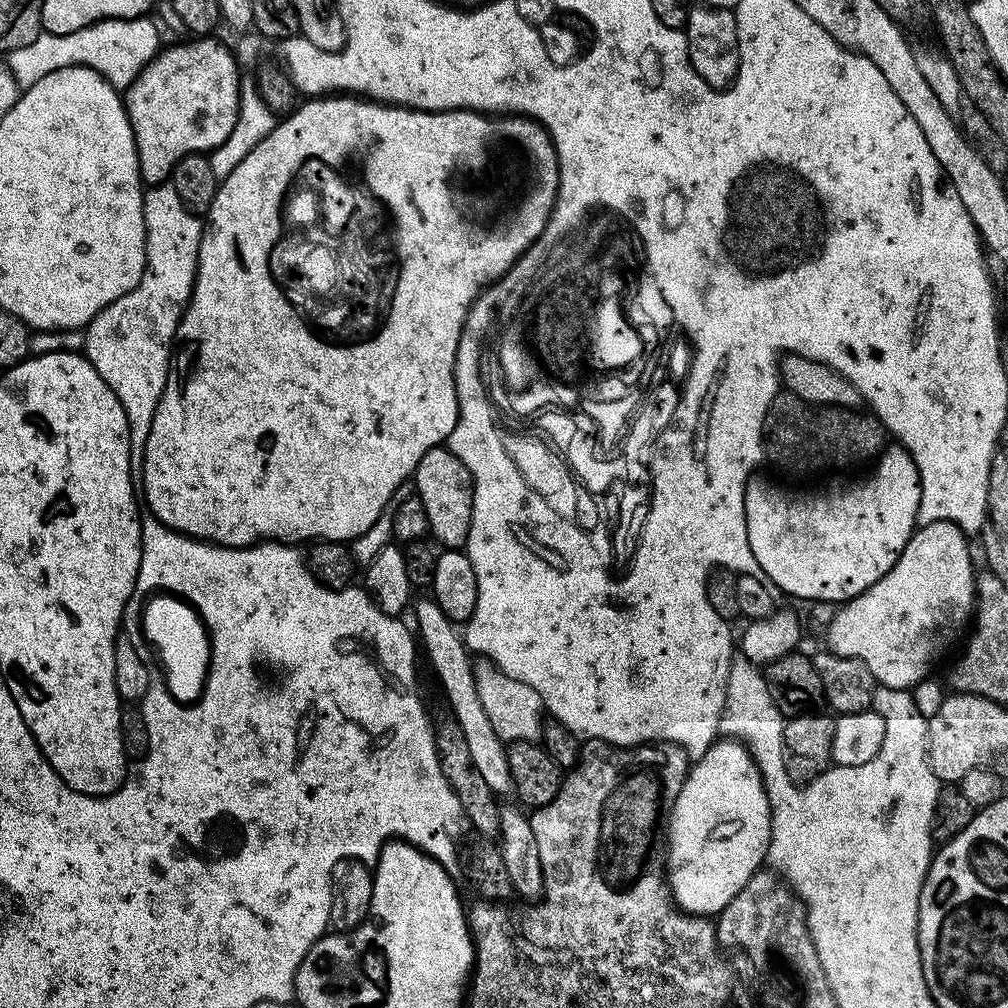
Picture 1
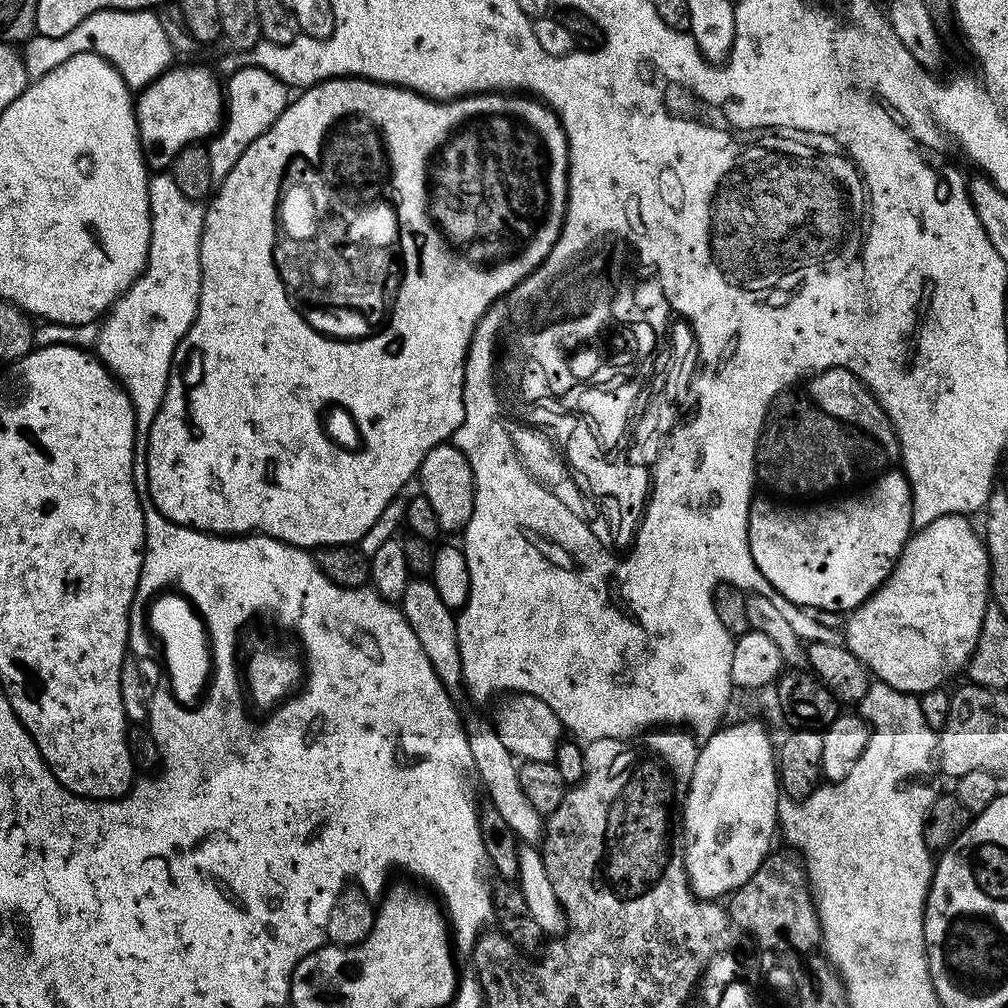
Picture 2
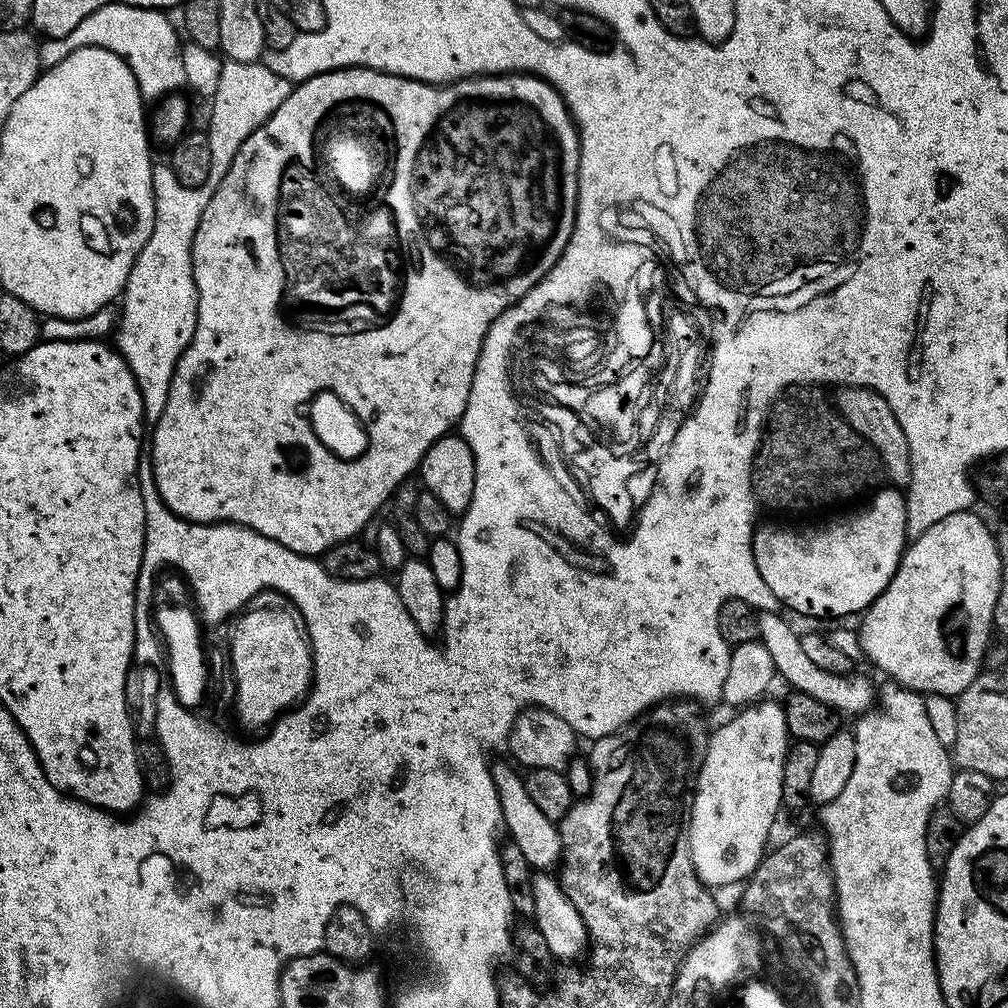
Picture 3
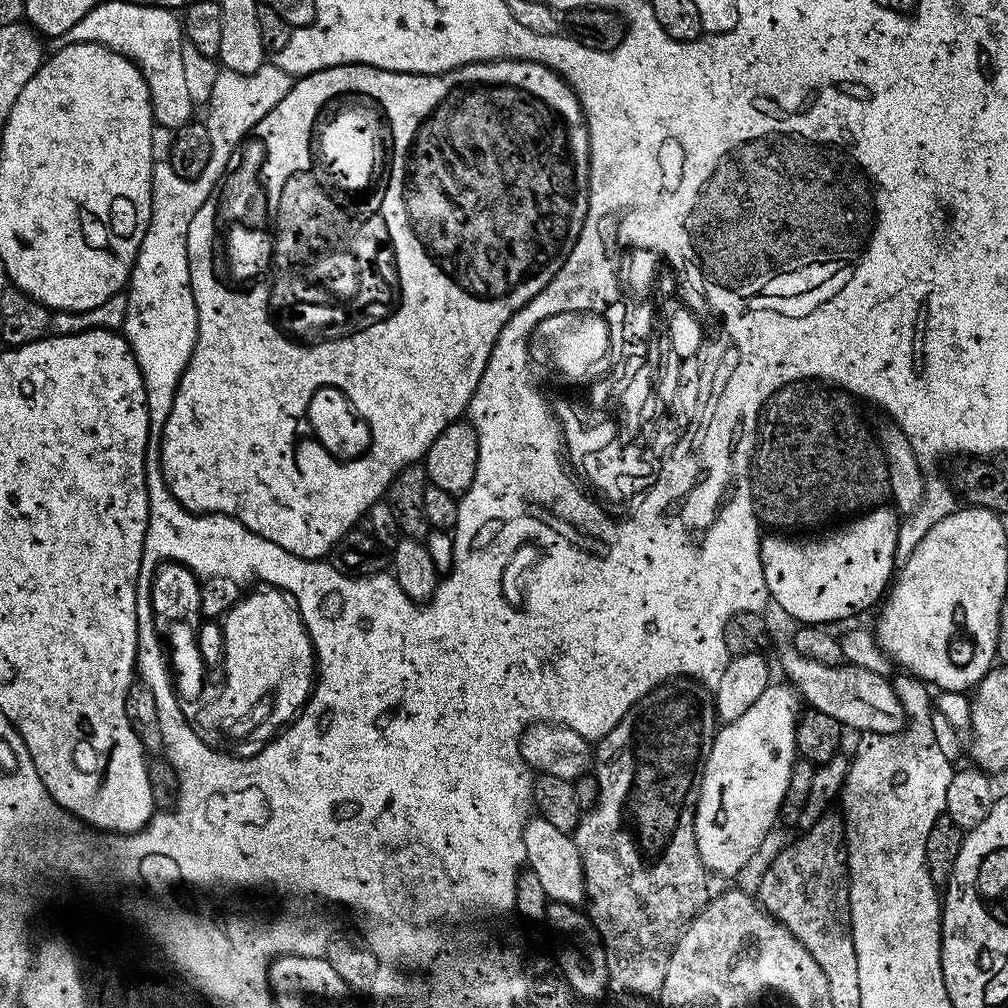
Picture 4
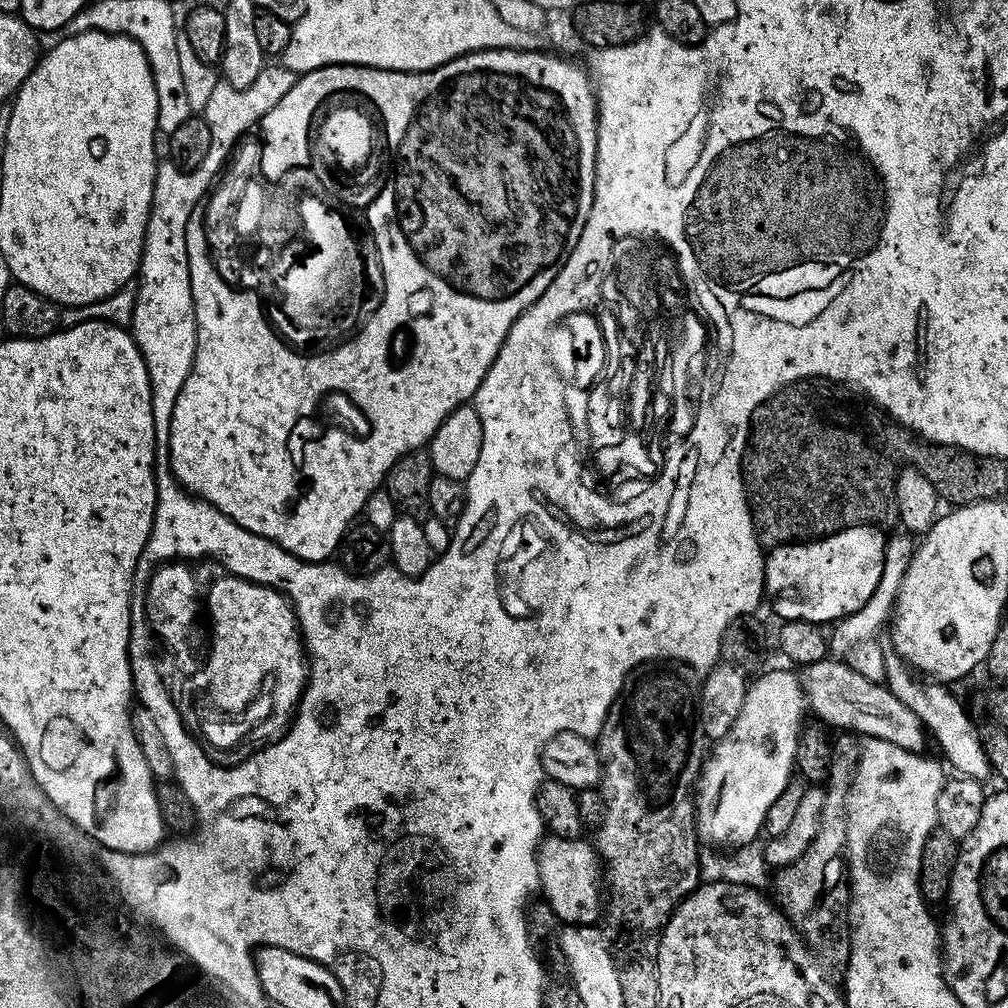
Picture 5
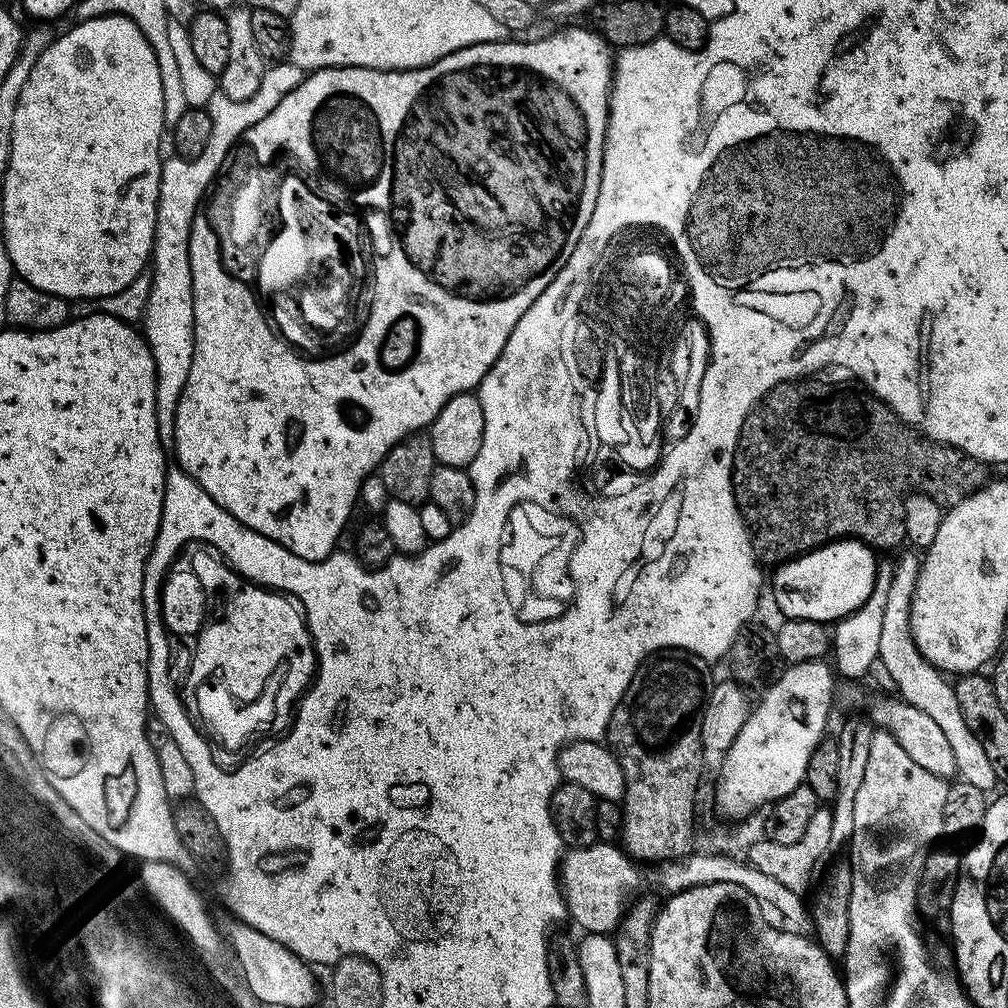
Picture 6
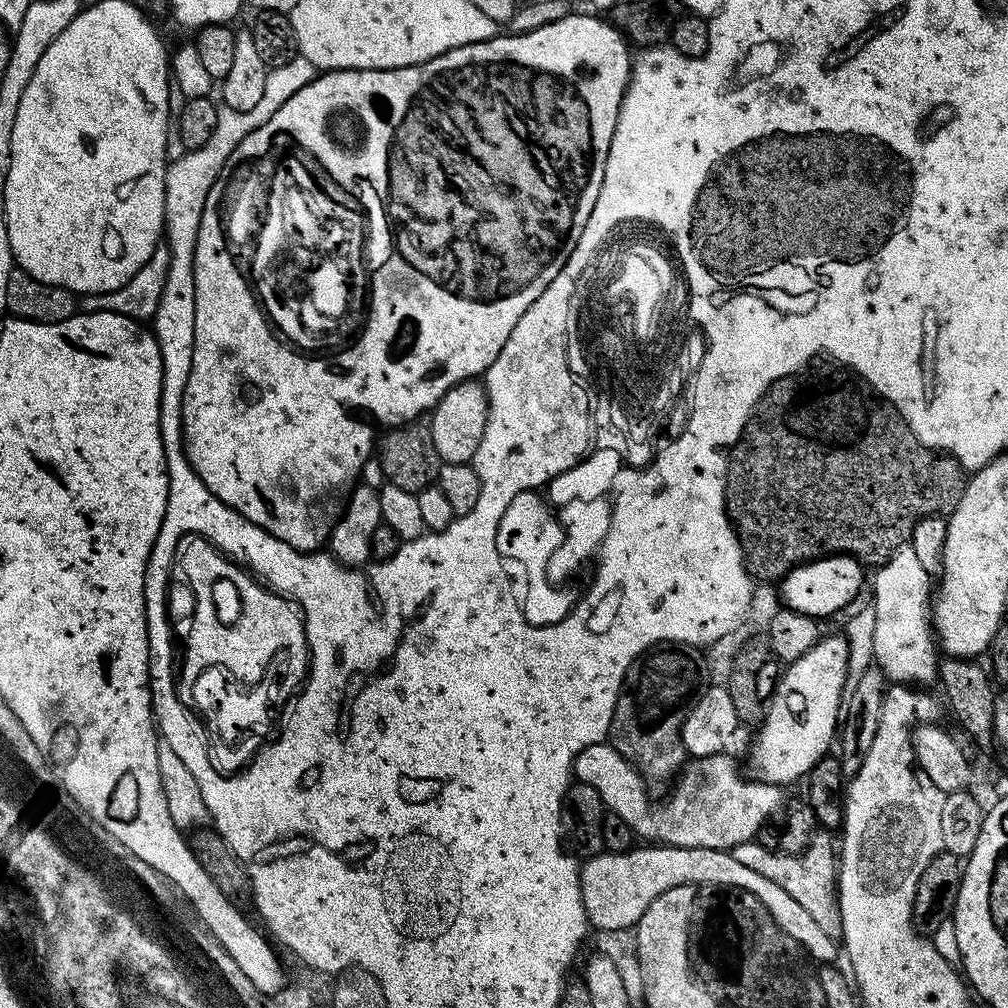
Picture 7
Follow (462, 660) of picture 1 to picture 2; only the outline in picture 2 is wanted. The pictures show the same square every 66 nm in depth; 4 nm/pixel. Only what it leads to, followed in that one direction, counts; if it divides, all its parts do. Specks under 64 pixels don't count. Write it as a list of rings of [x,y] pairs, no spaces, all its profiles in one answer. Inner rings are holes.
[[[409,579],[405,593],[398,601],[401,614],[410,622],[410,630],[418,637],[422,650],[426,650],[426,658],[434,670],[439,687],[445,693],[456,694],[461,691],[464,675],[462,674],[462,658],[458,650],[458,634],[456,633],[456,616],[453,609],[442,602],[438,590],[434,590],[431,579]],[[476,716],[468,720],[467,717],[466,731],[470,742],[474,776],[483,795],[484,792],[488,795],[487,803],[494,810],[498,810],[498,814],[502,814],[506,826],[514,830],[518,841],[528,846],[539,845],[544,838],[545,817],[538,810],[534,810],[534,805],[526,799],[526,794],[522,791],[522,782],[518,782],[520,764],[516,757],[510,754],[510,750],[502,746],[502,738],[498,738],[493,721],[479,720]]]

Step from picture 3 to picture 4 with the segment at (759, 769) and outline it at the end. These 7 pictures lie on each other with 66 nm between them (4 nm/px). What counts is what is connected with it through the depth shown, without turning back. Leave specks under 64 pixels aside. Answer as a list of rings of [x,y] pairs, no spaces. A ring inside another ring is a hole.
[[[781,682],[781,684],[776,683],[769,683],[768,688],[762,690],[762,695],[755,700],[754,706],[750,706],[750,710],[746,710],[746,714],[742,714],[742,718],[725,723],[717,731],[714,739],[712,739],[712,749],[708,755],[708,761],[704,764],[704,774],[700,777],[700,797],[696,800],[696,841],[698,842],[698,854],[702,858],[704,867],[708,869],[709,873],[716,875],[717,872],[720,876],[738,875],[751,862],[752,855],[763,846],[764,839],[768,836],[768,831],[775,824],[778,824],[782,798],[786,794],[786,786],[790,782],[790,770],[798,759],[798,753],[796,751],[796,721],[802,711],[802,700],[795,688],[784,682]]]

